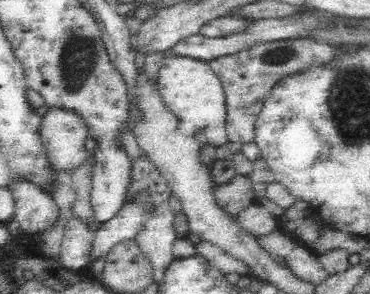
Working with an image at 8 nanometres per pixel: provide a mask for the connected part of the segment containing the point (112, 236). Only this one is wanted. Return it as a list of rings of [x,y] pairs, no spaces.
[[[134,202],[122,207],[112,220],[101,223],[100,228],[92,232],[93,239],[85,266],[90,267],[96,260],[104,258],[119,240],[133,238],[142,219],[143,206]]]

